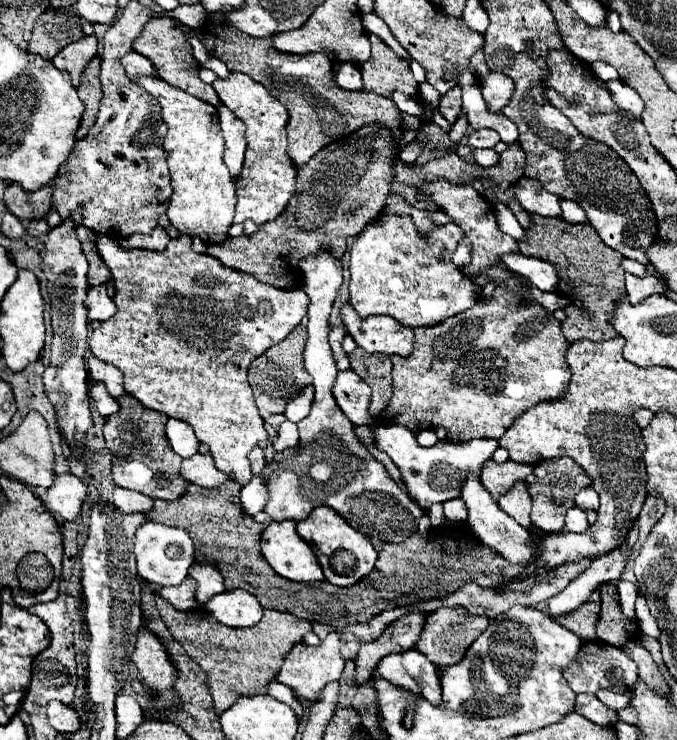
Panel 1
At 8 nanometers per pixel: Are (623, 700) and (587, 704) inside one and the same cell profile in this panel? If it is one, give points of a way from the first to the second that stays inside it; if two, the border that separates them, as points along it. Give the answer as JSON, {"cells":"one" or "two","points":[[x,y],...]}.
{"cells":"two","points":[[596,694],[597,699],[599,699],[599,701],[603,703],[603,705],[606,705],[607,707],[609,707],[609,709],[615,710],[617,712]]}

